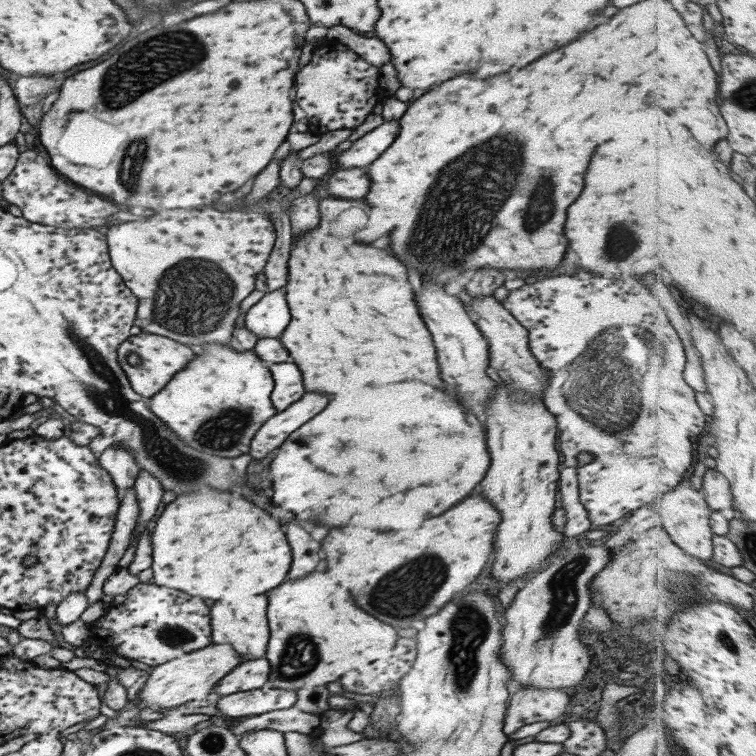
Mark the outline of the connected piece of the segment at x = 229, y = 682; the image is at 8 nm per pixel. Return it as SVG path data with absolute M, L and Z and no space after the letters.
M266 657L240 663L213 686L213 692L226 696L235 692L262 688L269 679L270 669Z

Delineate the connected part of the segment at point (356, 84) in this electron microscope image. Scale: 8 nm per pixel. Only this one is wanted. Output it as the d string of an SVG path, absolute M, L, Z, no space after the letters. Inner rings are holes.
M327 39L314 49L311 61L301 66L296 74L296 102L306 112L313 134L345 128L357 128L366 120L372 109L387 95L379 86L380 72L377 66L358 56L346 45L335 39Z

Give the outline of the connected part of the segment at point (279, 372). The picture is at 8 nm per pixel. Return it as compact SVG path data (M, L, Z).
M281 362L268 365L273 376L274 388L271 401L278 412L286 410L307 391L303 383L303 376L296 363Z

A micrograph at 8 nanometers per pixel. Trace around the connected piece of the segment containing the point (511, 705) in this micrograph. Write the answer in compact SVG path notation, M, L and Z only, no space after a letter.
M515 687L510 695L503 720L503 731L507 737L532 722L547 720L557 724L558 718L566 716L566 709L570 708L568 695L557 688Z

